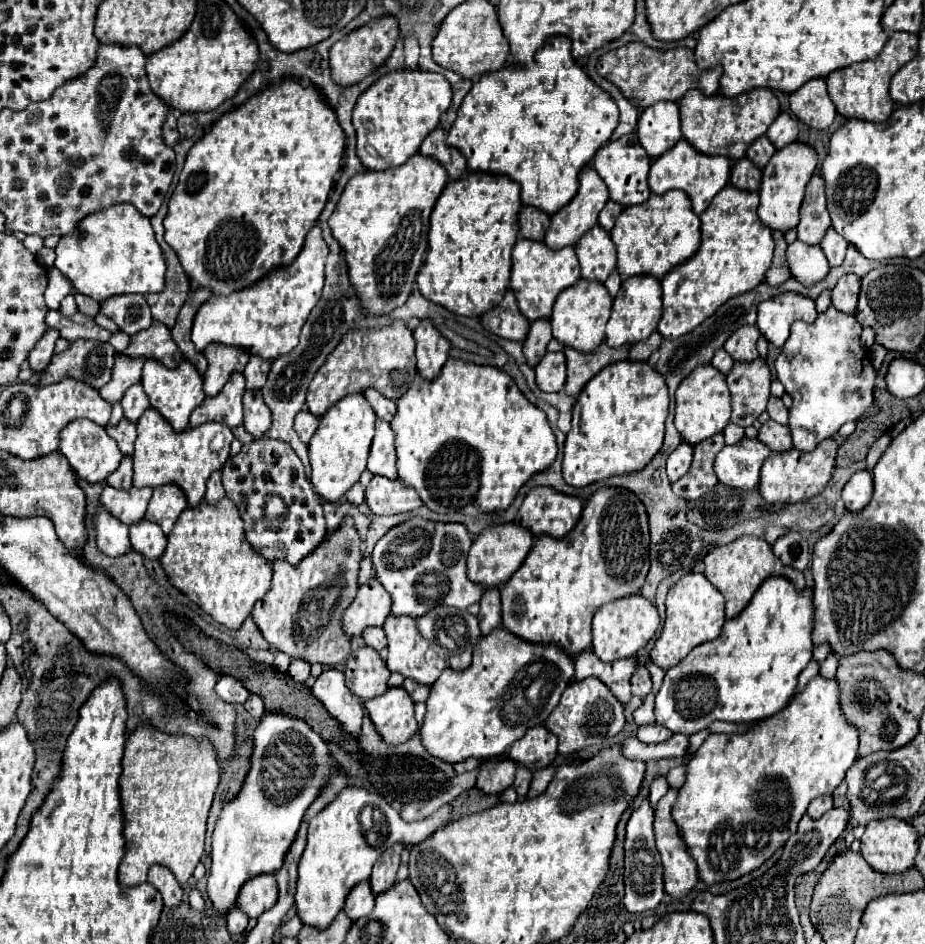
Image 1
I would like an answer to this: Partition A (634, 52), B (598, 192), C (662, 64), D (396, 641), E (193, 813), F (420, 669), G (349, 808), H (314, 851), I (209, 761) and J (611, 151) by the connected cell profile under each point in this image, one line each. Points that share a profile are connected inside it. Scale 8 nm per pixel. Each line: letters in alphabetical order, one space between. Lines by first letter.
A C
B
D F
E I
G H
J

